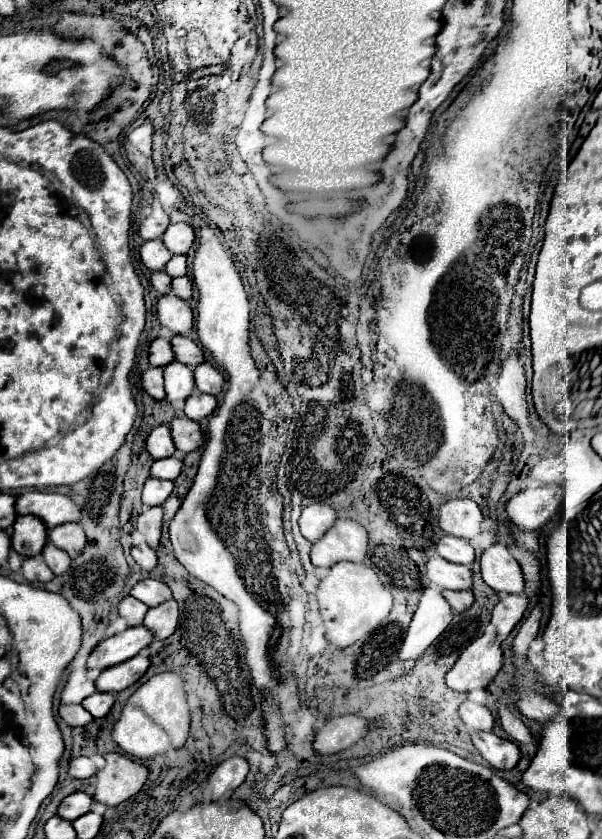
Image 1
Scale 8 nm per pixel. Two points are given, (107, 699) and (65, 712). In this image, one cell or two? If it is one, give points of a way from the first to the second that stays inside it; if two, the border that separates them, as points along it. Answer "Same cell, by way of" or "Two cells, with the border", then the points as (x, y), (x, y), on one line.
Two cells, with the border (81, 704), (88, 712), (90, 712), (90, 714), (92, 714), (92, 716), (95, 719)

